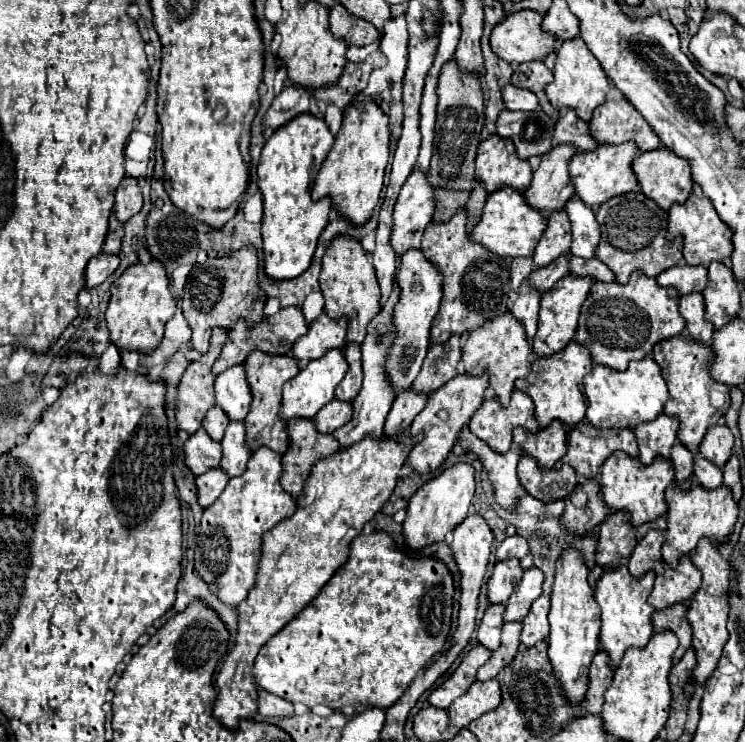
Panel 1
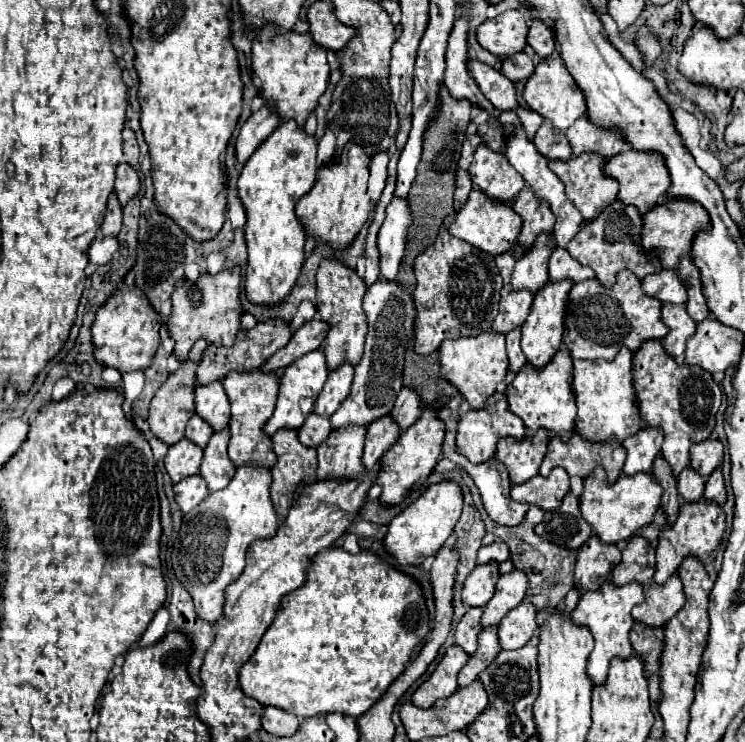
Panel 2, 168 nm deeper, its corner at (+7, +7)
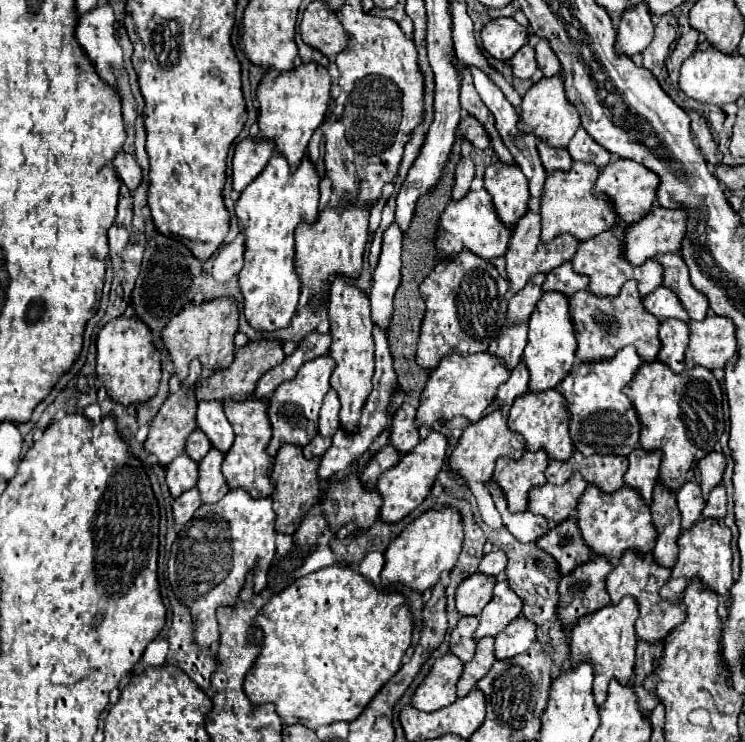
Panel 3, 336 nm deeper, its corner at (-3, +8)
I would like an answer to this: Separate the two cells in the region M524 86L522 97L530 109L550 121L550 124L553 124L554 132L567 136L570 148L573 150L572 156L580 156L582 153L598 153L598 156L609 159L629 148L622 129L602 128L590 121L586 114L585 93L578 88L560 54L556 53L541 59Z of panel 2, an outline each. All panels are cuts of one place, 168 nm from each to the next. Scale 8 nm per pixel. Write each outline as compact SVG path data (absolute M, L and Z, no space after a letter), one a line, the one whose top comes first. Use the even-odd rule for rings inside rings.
M558 53L541 59L541 62L536 65L533 75L529 77L529 80L526 80L524 86L522 97L530 109L553 124L554 132L563 133L567 131L578 117L586 114L585 93L578 88Z
M587 114L578 117L571 128L563 134L569 139L570 148L573 150L572 156L598 153L598 156L609 159L629 148L622 129L602 128L600 125L593 124Z

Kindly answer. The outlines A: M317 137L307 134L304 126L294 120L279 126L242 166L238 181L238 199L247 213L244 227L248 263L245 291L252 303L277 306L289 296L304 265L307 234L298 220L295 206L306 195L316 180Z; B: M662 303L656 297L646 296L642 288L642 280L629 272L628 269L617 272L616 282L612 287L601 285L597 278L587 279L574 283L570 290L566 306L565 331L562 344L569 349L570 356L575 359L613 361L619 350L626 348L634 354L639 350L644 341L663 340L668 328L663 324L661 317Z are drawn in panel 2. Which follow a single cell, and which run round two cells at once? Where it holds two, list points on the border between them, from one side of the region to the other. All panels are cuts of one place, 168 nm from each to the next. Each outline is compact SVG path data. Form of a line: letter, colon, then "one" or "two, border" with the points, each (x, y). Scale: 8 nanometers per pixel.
A: one
B: one

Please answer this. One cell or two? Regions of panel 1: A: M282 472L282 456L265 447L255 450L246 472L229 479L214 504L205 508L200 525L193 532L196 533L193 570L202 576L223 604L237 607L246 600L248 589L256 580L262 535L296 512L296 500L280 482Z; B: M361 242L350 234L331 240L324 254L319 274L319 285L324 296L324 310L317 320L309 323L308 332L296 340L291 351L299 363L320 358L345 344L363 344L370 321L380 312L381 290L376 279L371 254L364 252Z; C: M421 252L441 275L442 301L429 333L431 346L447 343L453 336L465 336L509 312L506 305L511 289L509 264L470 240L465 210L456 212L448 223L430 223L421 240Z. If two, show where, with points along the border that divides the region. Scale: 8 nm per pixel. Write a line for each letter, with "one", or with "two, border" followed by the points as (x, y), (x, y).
A: one
B: two, border (323, 313), (332, 318), (343, 318), (346, 321), (345, 343)
C: one

